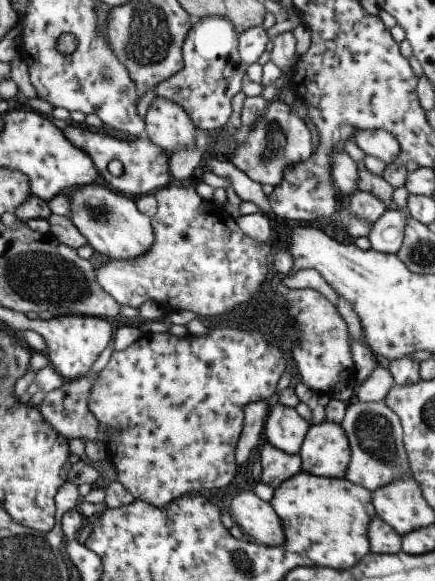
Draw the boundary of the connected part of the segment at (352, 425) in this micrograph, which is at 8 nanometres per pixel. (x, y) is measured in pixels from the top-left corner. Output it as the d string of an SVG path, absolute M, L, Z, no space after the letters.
M350 401L341 427L351 449L351 461L345 476L349 482L374 491L399 476L411 474L400 419L384 402Z

